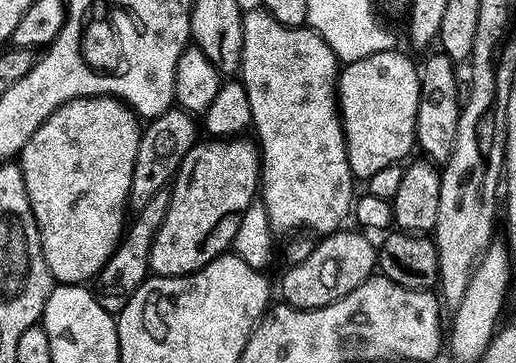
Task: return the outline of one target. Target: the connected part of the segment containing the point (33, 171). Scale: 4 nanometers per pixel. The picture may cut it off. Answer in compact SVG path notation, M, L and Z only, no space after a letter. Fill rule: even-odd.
M75 99L64 107L59 107L46 122L40 126L38 133L22 152L22 166L26 179L26 193L30 197L30 205L34 209L36 223L40 227L40 240L46 257L46 265L50 269L53 280L57 284L66 286L88 285L96 279L97 275L111 261L112 255L121 245L121 240L126 234L126 223L124 225L124 211L129 210L128 198L131 197L131 182L134 181L135 162L138 159L138 149L142 134L142 123L135 111L132 111L118 99Z

